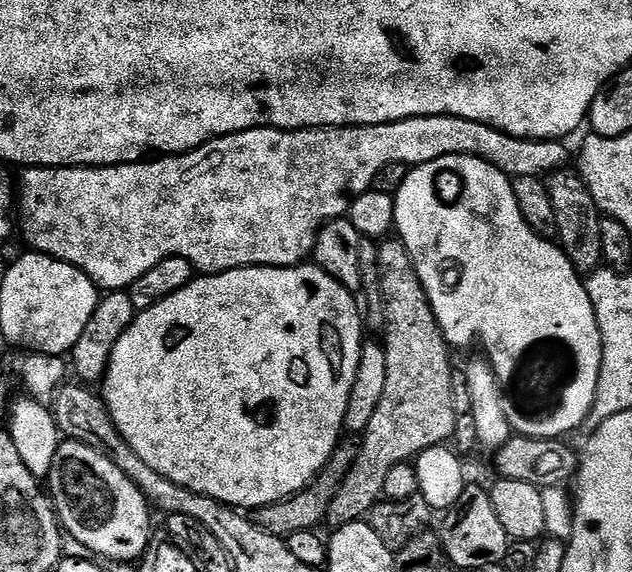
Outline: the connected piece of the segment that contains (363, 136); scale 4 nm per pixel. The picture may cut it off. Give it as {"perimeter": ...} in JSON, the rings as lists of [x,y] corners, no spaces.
{"perimeter":[[[427,115],[369,127],[326,127],[307,131],[279,131],[273,127],[255,127],[249,131],[223,135],[221,139],[212,139],[198,149],[187,151],[185,155],[152,157],[139,163],[120,163],[116,167],[29,167],[21,174],[24,176],[18,179],[18,231],[19,234],[20,231],[24,234],[24,239],[32,246],[29,248],[33,252],[74,265],[82,273],[86,273],[86,277],[93,279],[97,288],[105,292],[123,291],[131,287],[134,281],[138,281],[138,277],[142,277],[142,273],[154,269],[158,261],[166,261],[170,257],[182,257],[190,261],[197,272],[206,275],[226,273],[239,267],[294,267],[303,264],[311,256],[318,233],[324,224],[331,219],[347,216],[348,208],[359,195],[372,190],[374,177],[378,177],[378,173],[382,173],[386,165],[404,163],[411,169],[421,167],[423,163],[438,161],[438,157],[473,155],[494,165],[503,175],[512,179],[535,175],[547,177],[553,171],[562,171],[569,166],[568,151],[564,146],[559,139],[519,139],[490,125],[482,125],[482,121],[466,121],[466,117],[453,115]]]}

